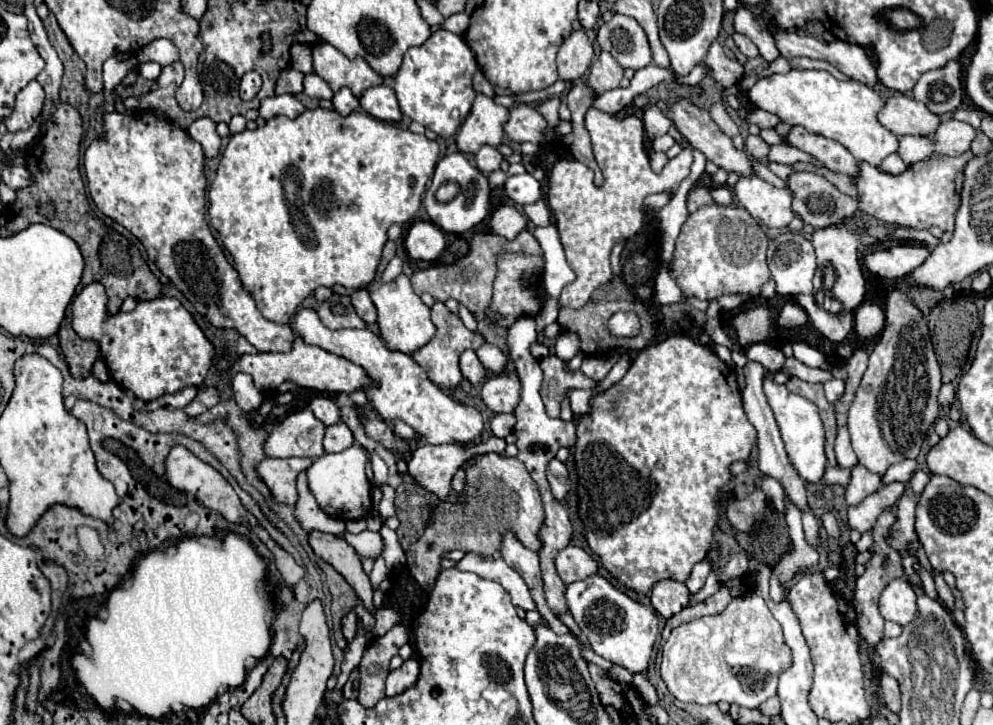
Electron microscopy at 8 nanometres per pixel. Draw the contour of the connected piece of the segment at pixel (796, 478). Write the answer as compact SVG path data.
M749 362L749 364L745 364L743 374L745 374L745 380L747 380L745 390L741 392L741 396L743 396L743 408L745 408L745 414L747 414L747 420L755 426L757 438L759 438L759 440L757 440L757 456L755 456L753 462L757 464L757 468L759 468L763 474L773 476L773 478L777 478L777 480L783 484L787 498L789 498L789 500L801 510L801 514L803 514L803 528L805 528L807 542L813 544L813 546L819 546L819 544L821 544L821 536L819 536L821 524L819 524L817 516L811 512L811 508L809 508L809 504L807 504L805 482L801 480L801 476L797 474L797 470L793 468L793 464L791 464L789 458L787 458L787 452L785 452L785 446L783 446L783 440L781 440L777 422L775 422L775 418L773 418L773 414L771 414L771 406L769 406L769 402L767 402L767 396L763 394L765 368L763 368L761 364L757 364L757 362Z

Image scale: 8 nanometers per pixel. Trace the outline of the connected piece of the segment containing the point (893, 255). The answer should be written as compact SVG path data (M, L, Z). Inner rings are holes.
M899 244L887 250L877 250L863 256L865 268L883 278L901 278L921 266L929 256L929 250L915 244Z

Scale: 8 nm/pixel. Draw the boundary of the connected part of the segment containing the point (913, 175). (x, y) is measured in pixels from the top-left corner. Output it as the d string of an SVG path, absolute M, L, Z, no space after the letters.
M973 152L955 156L955 158L933 154L921 162L915 162L899 176L879 172L875 166L861 162L859 164L861 176L855 178L859 198L861 198L859 210L869 216L875 216L881 222L899 224L905 228L929 230L931 226L939 226L943 232L953 232L955 212L961 202L963 168L971 158L973 158Z

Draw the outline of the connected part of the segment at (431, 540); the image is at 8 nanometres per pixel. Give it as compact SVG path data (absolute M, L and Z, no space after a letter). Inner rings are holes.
M491 452L477 456L475 464L467 466L465 470L465 504L439 502L439 508L435 508L423 536L415 544L411 544L411 550L407 552L407 566L425 592L433 588L445 552L463 550L491 558L495 552L499 552L499 534L503 534L503 530L515 530L523 546L527 546L529 550L541 550L539 530L545 520L543 502L537 484L531 480L523 462Z

